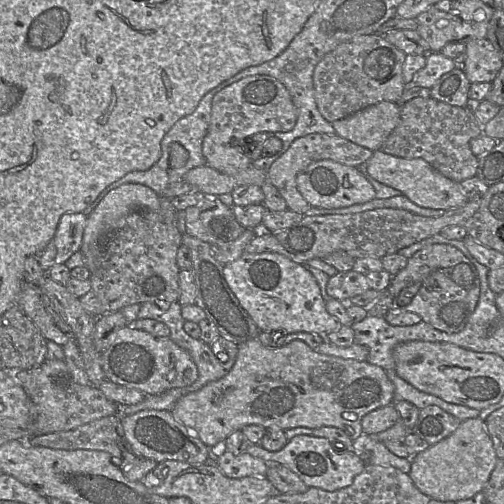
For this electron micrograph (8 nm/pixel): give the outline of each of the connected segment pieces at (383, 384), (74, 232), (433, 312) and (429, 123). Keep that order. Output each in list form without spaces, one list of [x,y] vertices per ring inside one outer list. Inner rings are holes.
[[[252,339],[238,345],[235,364],[224,377],[180,398],[171,413],[208,447],[224,442],[232,432],[252,424],[264,428],[278,426],[283,430],[330,426],[342,429],[354,441],[363,433],[362,418],[377,408],[393,403],[394,391],[394,385],[388,378],[386,370],[367,361],[325,355],[311,349],[301,340],[293,340],[281,347],[268,348],[258,339]],[[344,412],[355,413],[357,419],[354,421],[345,419],[342,416]]]
[[[67,213],[60,218],[53,239],[38,255],[45,272],[54,265],[64,264],[74,253],[80,251],[86,221],[85,213]]]
[[[436,243],[414,253],[408,259],[405,268],[392,276],[391,284],[387,290],[393,298],[392,311],[414,312],[424,322],[436,329],[446,333],[456,333],[464,329],[478,304],[481,282],[475,266],[458,248],[450,244]]]
[[[416,97],[400,108],[400,120],[396,128],[385,140],[380,150],[401,158],[421,158],[445,177],[461,183],[477,174],[479,159],[470,148],[470,142],[483,134],[483,127],[478,123],[475,114],[466,107],[452,106],[431,97]]]

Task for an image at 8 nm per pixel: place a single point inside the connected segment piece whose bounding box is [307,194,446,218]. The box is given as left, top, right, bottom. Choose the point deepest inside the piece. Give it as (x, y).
(399, 202)

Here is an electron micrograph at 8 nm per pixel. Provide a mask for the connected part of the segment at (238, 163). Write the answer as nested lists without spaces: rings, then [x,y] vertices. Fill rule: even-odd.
[[[269,75],[247,76],[217,92],[212,100],[211,120],[208,132],[202,143],[202,152],[206,165],[217,171],[234,175],[253,164],[243,153],[243,144],[250,136],[261,132],[288,132],[297,122],[297,110],[287,88],[277,79]]]

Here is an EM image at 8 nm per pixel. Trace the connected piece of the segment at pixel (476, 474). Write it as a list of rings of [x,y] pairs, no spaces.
[[[480,417],[470,418],[462,421],[446,438],[412,456],[411,470],[408,475],[415,486],[431,499],[462,500],[483,491],[497,459],[485,421]]]

